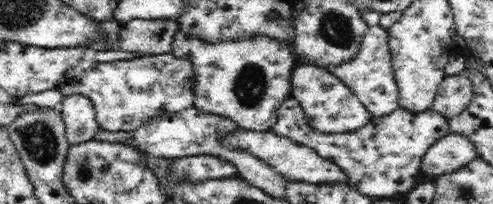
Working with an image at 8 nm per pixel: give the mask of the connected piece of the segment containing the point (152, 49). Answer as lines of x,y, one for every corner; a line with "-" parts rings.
172,17
134,19
121,26
119,46
130,52
159,55
171,52
178,32
177,20

